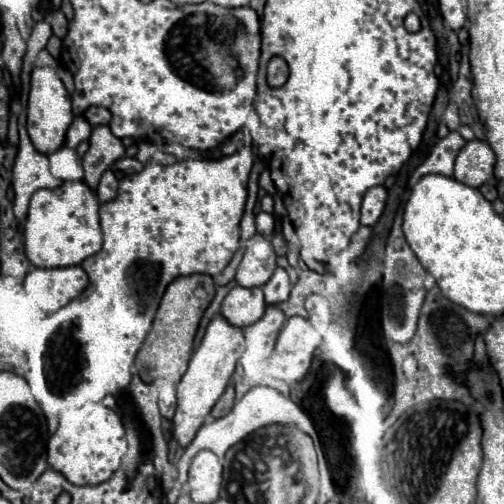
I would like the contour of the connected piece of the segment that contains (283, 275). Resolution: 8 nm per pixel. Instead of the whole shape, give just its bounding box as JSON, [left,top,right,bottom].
[262,267,292,305]

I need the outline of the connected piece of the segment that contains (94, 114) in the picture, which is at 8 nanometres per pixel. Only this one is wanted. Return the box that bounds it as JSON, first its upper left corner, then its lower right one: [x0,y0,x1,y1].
[84,107,112,125]

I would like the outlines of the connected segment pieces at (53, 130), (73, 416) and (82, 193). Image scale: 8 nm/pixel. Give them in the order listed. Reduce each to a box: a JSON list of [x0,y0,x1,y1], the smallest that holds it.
[[28,67,74,155],[48,403,126,485],[24,181,102,267]]

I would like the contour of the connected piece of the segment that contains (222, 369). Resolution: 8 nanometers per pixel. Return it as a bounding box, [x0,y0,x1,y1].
[172,313,244,447]

